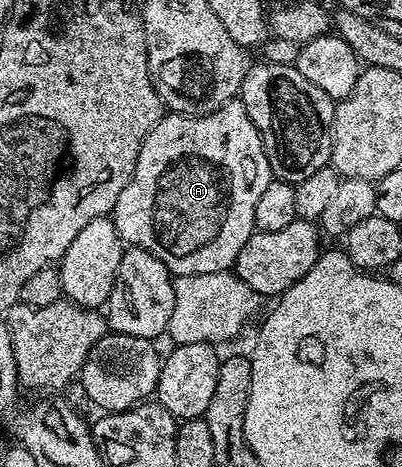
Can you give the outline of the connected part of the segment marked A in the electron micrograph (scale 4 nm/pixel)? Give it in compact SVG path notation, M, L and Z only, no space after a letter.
M236 99L225 103L217 111L206 113L203 117L188 117L185 113L171 113L161 118L144 139L141 151L137 155L133 175L129 179L125 191L121 191L121 199L117 199L115 204L113 220L119 232L119 238L123 242L128 246L144 249L153 255L157 255L157 259L161 259L161 263L165 263L165 267L170 269L172 274L185 276L201 275L205 272L228 272L234 266L241 247L245 247L245 243L250 239L251 234L256 232L253 211L257 211L257 199L261 199L265 187L269 187L272 179L263 140L253 123L253 119L249 119L242 100Z

